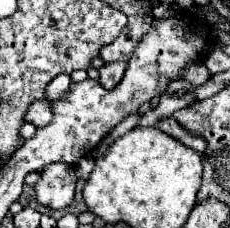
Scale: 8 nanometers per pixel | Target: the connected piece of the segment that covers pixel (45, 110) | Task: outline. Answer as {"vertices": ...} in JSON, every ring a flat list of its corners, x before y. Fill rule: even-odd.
{"vertices":[[37,100,37,102,33,102,33,104,27,108,23,120,35,124,37,128,45,126,47,122,51,122,51,104,49,104,47,100,43,100,43,102]]}

